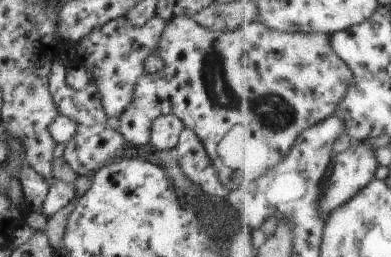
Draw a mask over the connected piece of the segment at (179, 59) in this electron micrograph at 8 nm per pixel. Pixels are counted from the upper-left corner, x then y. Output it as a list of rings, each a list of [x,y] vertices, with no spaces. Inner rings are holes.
[[[187,16],[171,18],[165,22],[155,48],[163,67],[155,73],[144,73],[139,78],[130,104],[117,116],[119,123],[116,130],[124,142],[144,148],[148,147],[150,127],[155,118],[160,115],[176,115],[184,128],[192,130],[200,139],[209,163],[226,189],[231,191],[242,182],[256,182],[258,176],[263,177],[280,164],[286,158],[284,154],[290,154],[304,131],[334,115],[340,109],[348,89],[354,84],[355,74],[335,48],[332,48],[331,40],[332,36],[326,33],[288,34],[270,30],[258,22],[252,26],[242,24],[238,32],[211,31]],[[242,142],[248,142],[248,146],[254,142],[252,150],[236,148],[242,146]],[[254,152],[262,164],[252,162]]]

